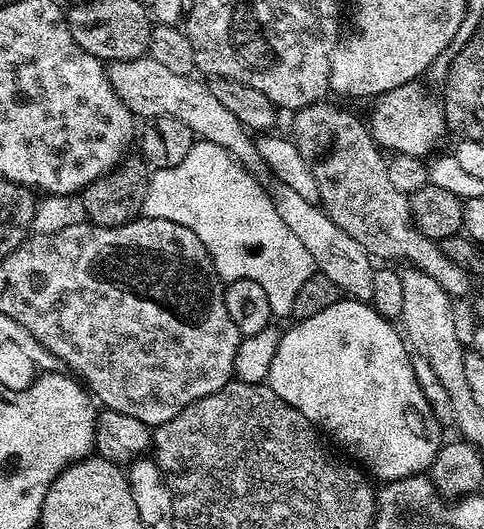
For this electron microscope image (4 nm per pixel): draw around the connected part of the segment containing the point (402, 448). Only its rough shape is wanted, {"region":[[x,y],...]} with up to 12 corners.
{"region":[[354,298],[281,332],[269,388],[381,482],[443,445],[402,333]]}

